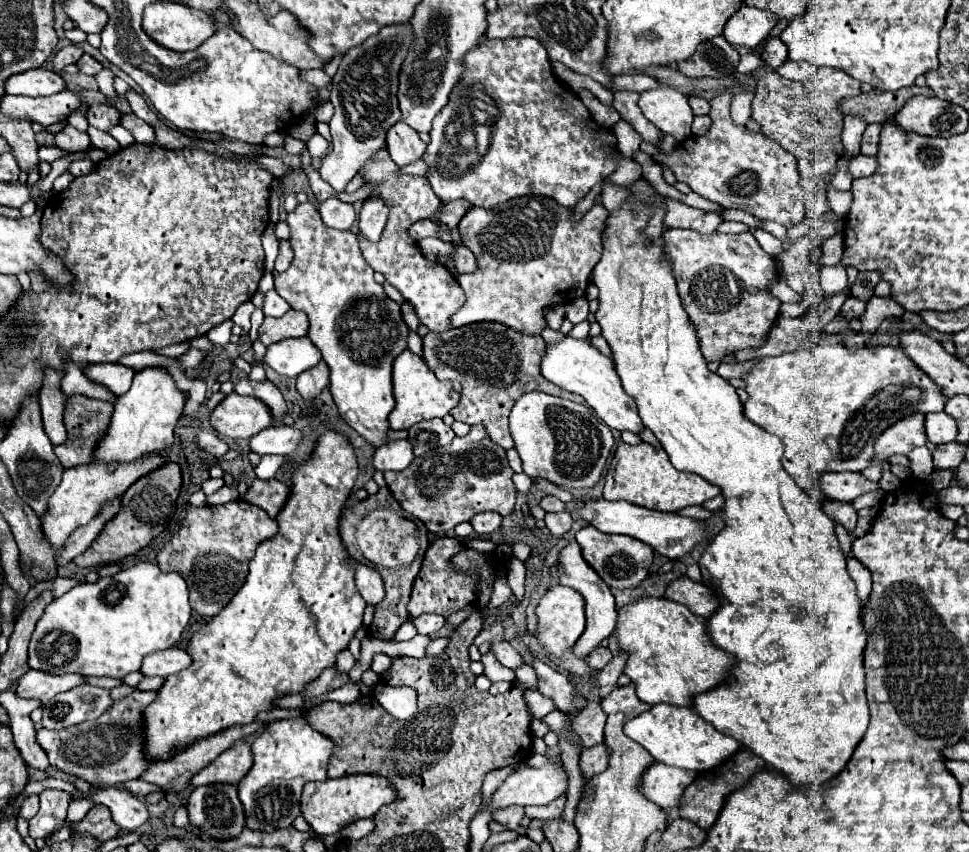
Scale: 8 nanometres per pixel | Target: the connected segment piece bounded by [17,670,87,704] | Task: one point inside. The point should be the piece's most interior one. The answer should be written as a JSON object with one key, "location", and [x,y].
{"location":[41,685]}

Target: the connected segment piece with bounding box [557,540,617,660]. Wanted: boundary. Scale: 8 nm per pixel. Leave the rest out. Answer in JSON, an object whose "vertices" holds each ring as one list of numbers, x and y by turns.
{"vertices":[[569,540,569,544,561,550,557,568,559,568,559,570,557,570,557,574,559,574,559,584,569,586,569,588,575,588,575,590,583,596,583,600,585,600,587,628,585,628,583,636,577,640,577,644,575,644,575,648,573,648,575,656,579,656,581,660,585,660,587,654,593,652,593,650,599,646,599,642,601,642,603,638,607,638,607,636,613,632,613,628,615,628,615,618,617,618,615,598,613,598,609,586,597,576,597,572,593,572,593,568,589,568,589,564,587,564,587,560,581,556,581,548,579,548,579,544,577,544,575,540]]}

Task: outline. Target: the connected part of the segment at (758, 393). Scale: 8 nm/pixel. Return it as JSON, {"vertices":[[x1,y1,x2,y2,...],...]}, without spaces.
{"vertices":[[821,332,821,340,819,340,819,344,815,344,813,348,801,348,801,350,797,350,797,352,787,352,787,354,781,354,781,356,777,356,777,358,761,358,761,360,753,362,751,370,743,376,743,380,745,380,745,384,747,384,745,390,747,390,747,394,749,394,749,400,743,404,745,416,747,416,751,422,755,422,755,424,759,424,761,428,765,428,767,432,771,432,771,434,775,434,775,436,781,438,781,442,783,442,783,446,785,446,785,454,783,454,783,460,781,460,783,468,785,468,787,474,797,482,797,486,801,486,801,488,803,488,815,502,819,502,819,504,825,500,825,496,819,492,819,486,817,486,817,474,819,474,819,472,843,472,843,470,859,472,859,470,865,470,865,468,869,466,871,458,873,458,873,444,875,444,875,440,885,432,885,428,889,428,891,424,899,422,901,418,911,416,911,414,917,414,917,412,921,412,921,414,941,412,941,410,943,410,943,404,945,404,945,400,947,400,945,394,941,392,941,388,937,388,937,384,935,384,927,374,923,374,923,372,903,354,901,348,895,348,895,346,861,346,861,348,851,350,851,348,847,348,847,346,843,344,843,340,845,340,845,336,839,334,839,332,835,332,835,334]]}

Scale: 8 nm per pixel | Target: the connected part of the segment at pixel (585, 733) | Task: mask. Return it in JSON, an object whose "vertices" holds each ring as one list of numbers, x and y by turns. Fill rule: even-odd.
{"vertices":[[587,700,587,706,573,718,573,728,581,736,585,748,603,742,603,726,605,726,605,712,601,704,595,700]]}

